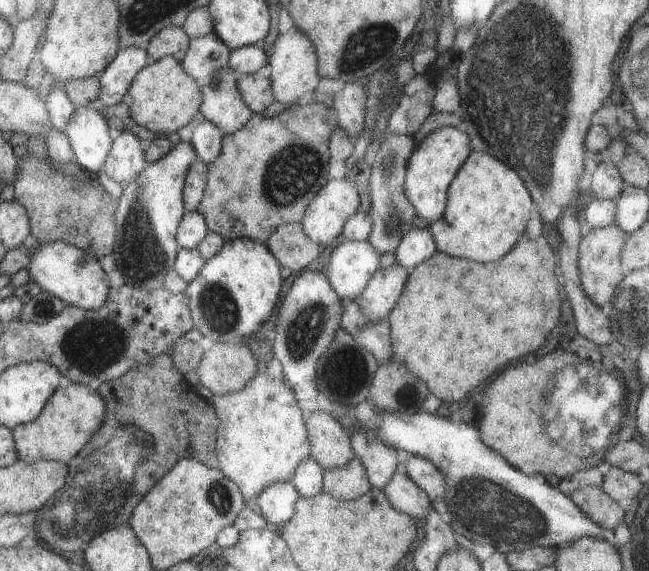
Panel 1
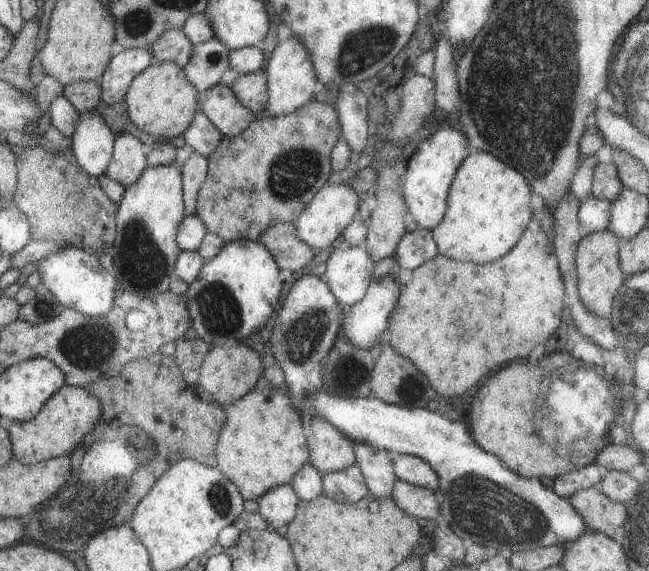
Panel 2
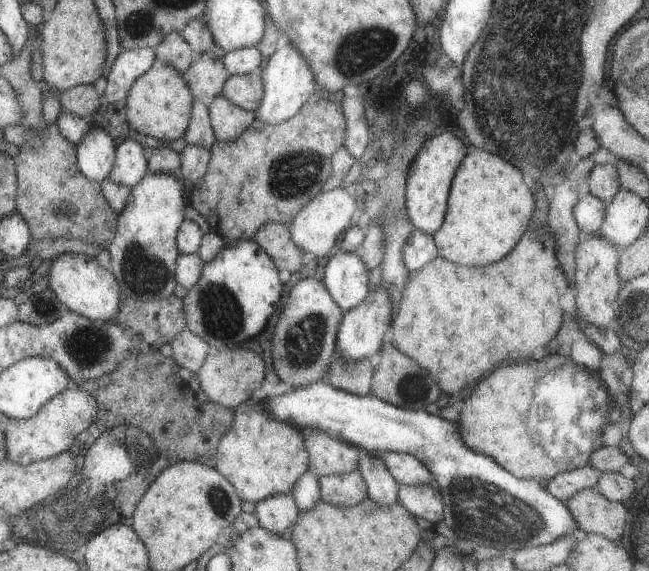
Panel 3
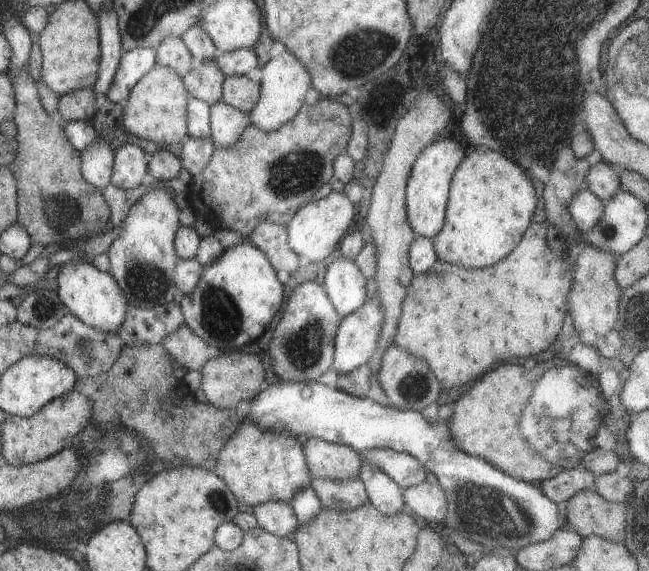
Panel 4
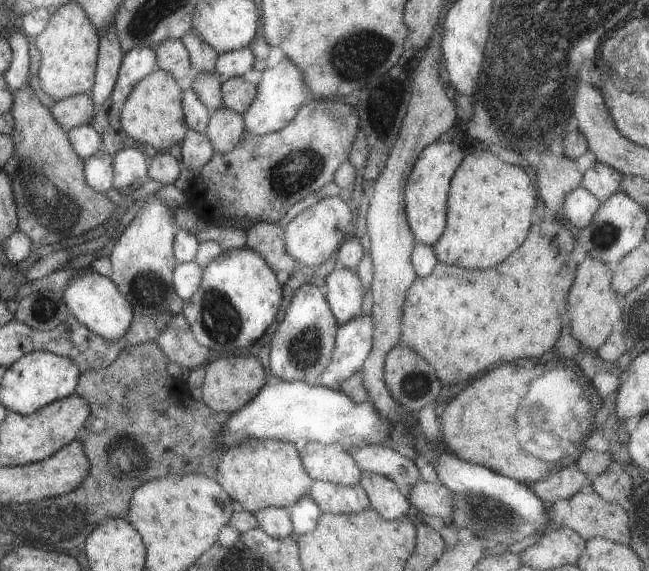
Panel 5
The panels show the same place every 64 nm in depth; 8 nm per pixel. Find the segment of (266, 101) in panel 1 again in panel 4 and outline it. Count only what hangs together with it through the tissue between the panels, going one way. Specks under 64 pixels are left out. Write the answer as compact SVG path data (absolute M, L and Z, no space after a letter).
M231 76L221 86L221 104L247 114L259 98L259 82L247 76Z

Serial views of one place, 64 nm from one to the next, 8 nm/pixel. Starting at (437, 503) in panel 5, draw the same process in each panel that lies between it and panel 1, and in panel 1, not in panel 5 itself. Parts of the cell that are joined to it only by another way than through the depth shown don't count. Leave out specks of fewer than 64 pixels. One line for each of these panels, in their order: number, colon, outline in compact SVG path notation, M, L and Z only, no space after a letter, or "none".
1: M395 472L387 488L383 488L383 492L391 508L415 520L427 518L427 514L431 512L431 498L427 496L427 492L415 486L415 482L411 482L405 474Z
2: M397 480L391 492L391 498L409 516L415 516L427 522L437 522L437 518L441 516L439 512L441 504L435 500L433 490L429 488L419 488L419 486Z
3: M429 484L399 486L397 500L399 500L399 506L407 514L411 514L413 518L427 520L435 528L437 526L441 528L441 522L443 522L443 500L441 500L441 494L433 486L429 486Z
4: M419 482L403 492L405 508L429 522L445 522L447 516L447 498L439 484Z

